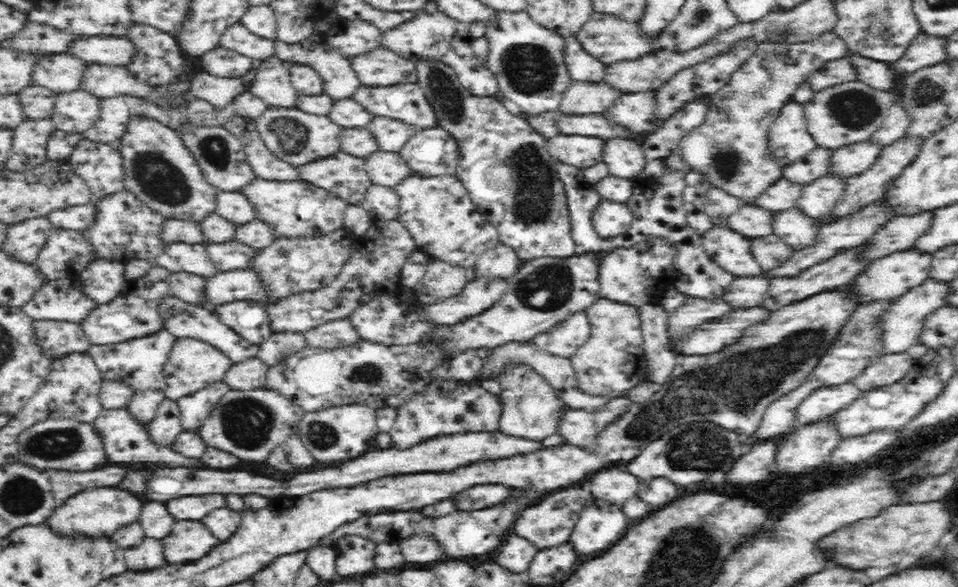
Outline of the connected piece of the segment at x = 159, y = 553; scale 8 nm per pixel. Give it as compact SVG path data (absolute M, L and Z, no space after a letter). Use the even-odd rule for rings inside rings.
M146 538L140 546L126 550L126 562L130 570L154 570L166 566L162 540Z

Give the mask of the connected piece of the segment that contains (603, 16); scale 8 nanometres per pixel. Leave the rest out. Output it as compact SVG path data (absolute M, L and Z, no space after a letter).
M595 12L575 36L582 43L584 50L608 65L615 62L638 60L638 58L642 58L646 54L653 53L659 49L656 48L658 44L656 38L658 36L654 37L654 35L646 33L640 27L639 21L630 21L606 13Z

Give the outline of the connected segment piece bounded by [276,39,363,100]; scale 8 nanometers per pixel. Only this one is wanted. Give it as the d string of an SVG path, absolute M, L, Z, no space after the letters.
M326 39L318 43L306 40L303 44L277 41L276 57L286 64L312 65L324 79L324 92L335 100L352 99L363 86L350 58L332 48Z

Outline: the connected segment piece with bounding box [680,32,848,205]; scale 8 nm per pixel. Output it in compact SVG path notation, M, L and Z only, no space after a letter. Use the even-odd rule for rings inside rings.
M833 32L822 34L816 40L806 43L761 43L758 54L748 58L748 62L730 76L728 84L712 94L706 120L682 140L682 158L689 169L702 172L713 187L740 198L745 204L753 205L755 201L760 200L770 187L784 177L782 167L770 156L768 146L770 130L781 108L796 98L797 89L808 81L812 72L818 70L825 62L842 58L847 54L847 46Z

